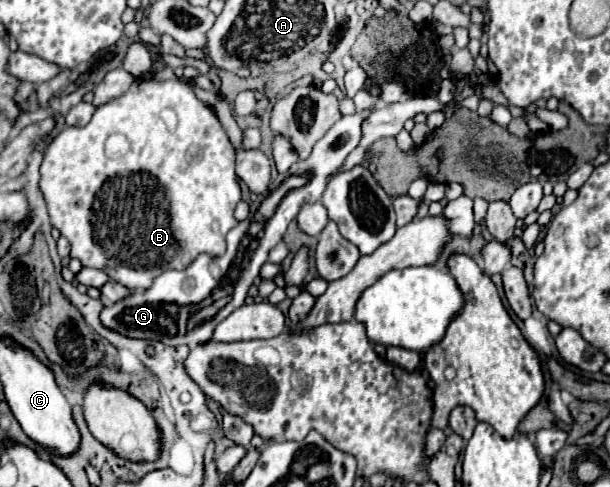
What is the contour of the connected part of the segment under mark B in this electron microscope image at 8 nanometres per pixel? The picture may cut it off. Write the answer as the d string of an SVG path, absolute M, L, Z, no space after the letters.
M141 78L131 84L129 92L125 92L117 100L111 100L109 104L99 106L87 126L65 128L51 140L51 144L45 150L45 160L41 164L41 184L39 186L41 186L41 192L45 196L47 208L49 208L51 224L55 228L59 228L59 232L71 242L71 258L79 258L81 264L87 268L105 270L111 276L111 280L115 280L131 290L147 290L161 272L165 272L169 268L183 270L199 254L209 254L209 256L225 254L227 232L239 224L235 220L233 212L235 212L237 202L241 200L241 186L239 186L239 178L235 174L233 156L235 156L235 148L231 146L221 122L217 120L213 110L193 94L193 90L187 84L183 84L177 78L163 80L163 82Z

